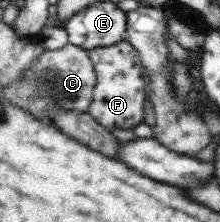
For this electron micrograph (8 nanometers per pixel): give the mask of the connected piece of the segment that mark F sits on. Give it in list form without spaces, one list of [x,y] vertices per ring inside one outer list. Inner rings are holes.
[[[126,38],[109,47],[100,47],[88,50],[97,75],[93,97],[88,109],[103,126],[111,131],[113,128],[132,129],[137,124],[144,122],[143,109],[145,103],[145,68],[140,61],[138,51]]]

